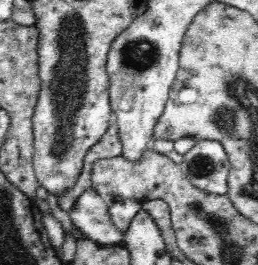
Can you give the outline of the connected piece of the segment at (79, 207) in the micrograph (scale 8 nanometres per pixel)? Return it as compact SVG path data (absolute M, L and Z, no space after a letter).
M89 188L75 199L73 209L69 211L70 219L93 242L123 242L123 233L110 221L108 205L109 201L106 198Z

